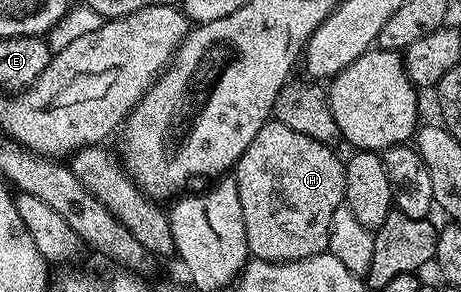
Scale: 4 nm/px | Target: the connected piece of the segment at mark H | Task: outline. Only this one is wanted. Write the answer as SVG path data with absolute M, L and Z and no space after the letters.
M274 119L264 123L261 131L257 131L257 135L253 135L253 143L249 143L249 147L245 147L241 159L235 164L233 176L237 183L237 195L241 195L241 215L245 215L247 252L254 260L296 261L297 259L312 257L318 253L328 252L329 227L333 223L333 211L337 211L337 207L344 204L343 196L345 195L345 171L343 170L345 161L342 156L339 158L334 153L335 151L332 146L317 143L317 139L309 139L309 135L301 135L301 131L293 131L293 127L285 127L285 123Z

